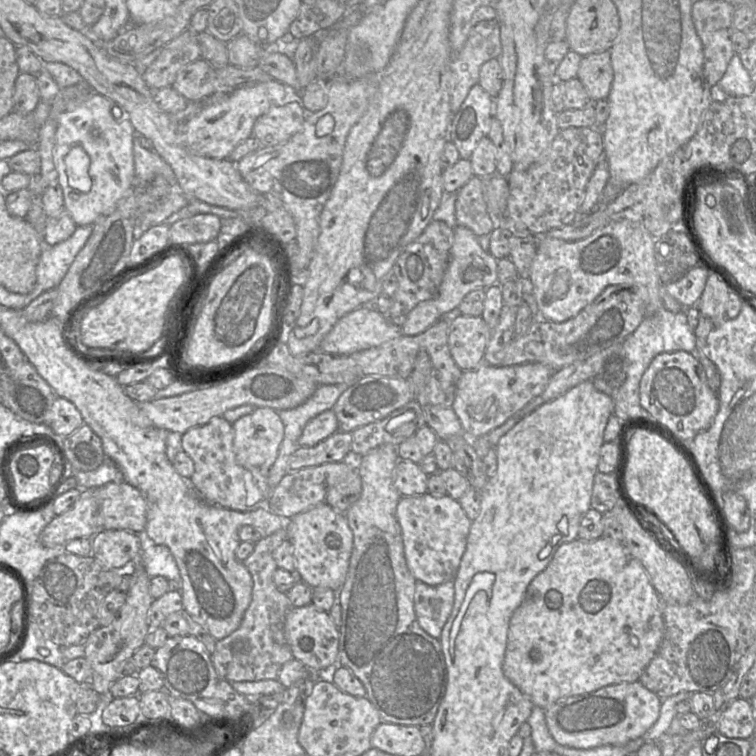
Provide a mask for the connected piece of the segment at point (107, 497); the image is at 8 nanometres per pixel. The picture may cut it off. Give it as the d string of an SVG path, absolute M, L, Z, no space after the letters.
M111 482L94 489L100 507L101 529L145 532L147 503L140 491L126 482Z

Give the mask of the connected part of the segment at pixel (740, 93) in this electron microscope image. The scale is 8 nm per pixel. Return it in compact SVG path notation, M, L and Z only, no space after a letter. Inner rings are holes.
M735 54L725 74L713 88L715 88L715 95L743 97L751 96L754 86L749 71L744 68L739 55Z

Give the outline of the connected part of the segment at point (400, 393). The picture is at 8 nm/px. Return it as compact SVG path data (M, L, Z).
M420 351L414 361L411 374L405 379L376 374L363 376L340 395L332 408L337 417L338 431L352 432L358 427L387 417L394 410L415 400L416 395L427 383L431 370L432 363L429 354L426 351Z

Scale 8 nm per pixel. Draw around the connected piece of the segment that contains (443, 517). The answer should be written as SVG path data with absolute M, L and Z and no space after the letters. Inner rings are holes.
M426 492L420 495L402 496L396 507L396 518L401 527L406 564L413 577L430 586L454 581L466 549L472 523L460 503L447 494L436 497Z

